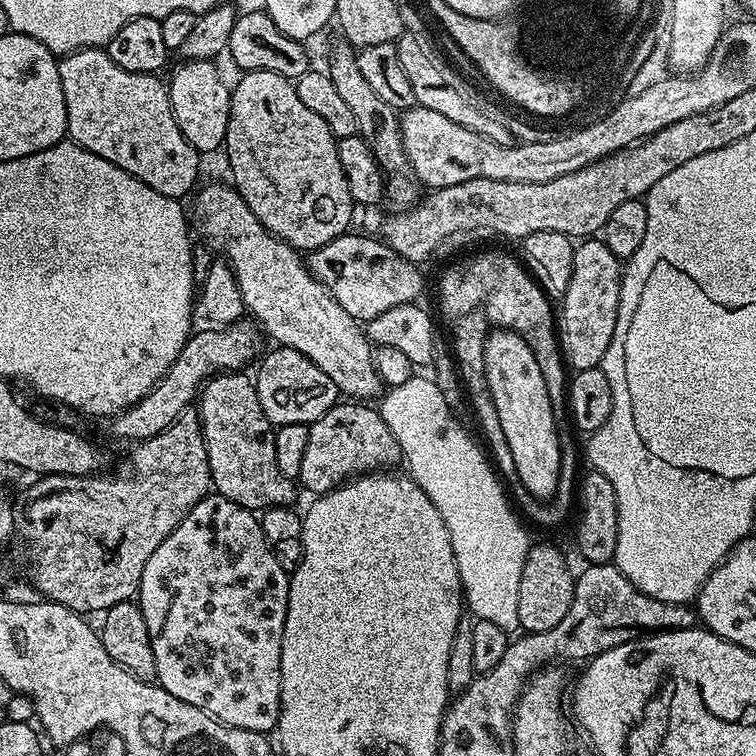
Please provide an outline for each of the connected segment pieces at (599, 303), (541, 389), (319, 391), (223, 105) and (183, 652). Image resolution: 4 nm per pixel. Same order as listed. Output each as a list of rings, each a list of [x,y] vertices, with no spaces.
[[[584,238],[576,244],[574,250],[574,266],[570,274],[570,286],[566,286],[566,294],[558,304],[558,343],[560,355],[569,369],[581,372],[601,367],[604,355],[610,346],[610,338],[614,338],[614,326],[618,322],[618,302],[620,301],[620,277],[622,262],[604,245],[603,239]]]
[[[493,329],[484,341],[486,382],[489,384],[490,398],[502,422],[503,433],[506,434],[507,445],[510,446],[511,457],[517,470],[519,487],[524,487],[529,497],[544,502],[556,493],[559,482],[560,466],[560,433],[556,428],[558,418],[554,414],[550,402],[550,394],[546,390],[546,378],[542,378],[542,370],[534,358],[534,350],[521,336],[511,329]]]
[[[276,346],[273,349],[273,352],[261,362],[260,369],[254,372],[258,402],[262,402],[262,410],[266,410],[268,421],[273,426],[281,424],[309,425],[318,418],[322,418],[322,414],[326,414],[326,410],[330,410],[338,402],[338,393],[334,382],[330,382],[330,378],[326,374],[322,374],[322,370],[318,370],[318,366],[314,366],[314,362],[310,362],[310,358],[306,358],[306,354],[298,354],[298,350],[293,348]]]
[[[184,60],[181,68],[167,81],[170,106],[178,122],[178,130],[194,146],[197,152],[207,154],[217,148],[223,149],[226,126],[230,122],[230,84],[220,77],[217,66],[211,60]]]
[[[209,494],[178,522],[178,526],[150,554],[150,562],[146,562],[146,570],[142,570],[138,603],[142,610],[142,618],[146,618],[146,630],[150,630],[150,646],[154,646],[154,666],[156,667],[156,680],[174,698],[182,698],[182,702],[190,702],[190,706],[198,706],[215,720],[222,721],[226,726],[238,730],[254,730],[255,732],[271,733],[271,728],[282,720],[282,704],[280,708],[280,667],[282,666],[282,634],[286,626],[286,610],[288,609],[288,581],[290,573],[278,566],[278,558],[270,550],[266,538],[262,534],[257,513],[250,508],[238,506],[238,502],[230,502],[230,498],[219,494]]]

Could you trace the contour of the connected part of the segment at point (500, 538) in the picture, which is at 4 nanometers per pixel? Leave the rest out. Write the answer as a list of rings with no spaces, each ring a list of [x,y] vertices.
[[[414,374],[402,386],[388,388],[379,401],[378,411],[386,426],[390,426],[390,434],[400,447],[403,463],[408,463],[407,475],[434,502],[434,506],[442,514],[442,522],[446,522],[446,530],[450,534],[450,542],[454,550],[454,558],[460,575],[462,600],[473,612],[476,620],[494,622],[494,626],[502,626],[509,634],[520,628],[518,622],[518,582],[522,582],[522,566],[526,562],[526,554],[530,547],[528,532],[516,521],[508,500],[504,497],[505,485],[501,477],[494,471],[485,449],[472,441],[472,436],[463,428],[461,421],[451,412],[442,393],[432,378]]]

